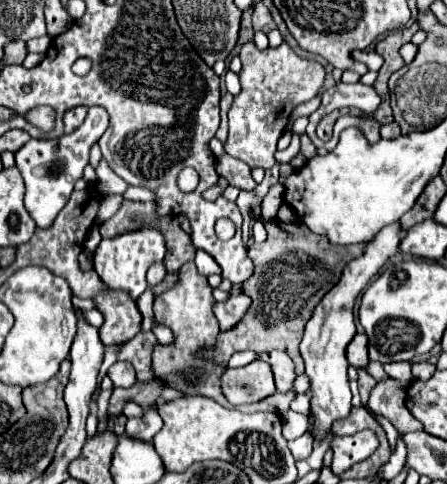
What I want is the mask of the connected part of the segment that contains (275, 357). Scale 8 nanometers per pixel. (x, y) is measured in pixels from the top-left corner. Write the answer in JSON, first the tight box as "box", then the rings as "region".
{"box":[261,350,297,394],"region":[[[273,350],[273,352],[265,352],[261,354],[261,360],[265,360],[273,374],[275,374],[275,386],[277,386],[277,392],[285,394],[285,392],[293,392],[293,382],[297,378],[295,374],[295,366],[293,366],[293,360],[281,352],[281,350]]]}

